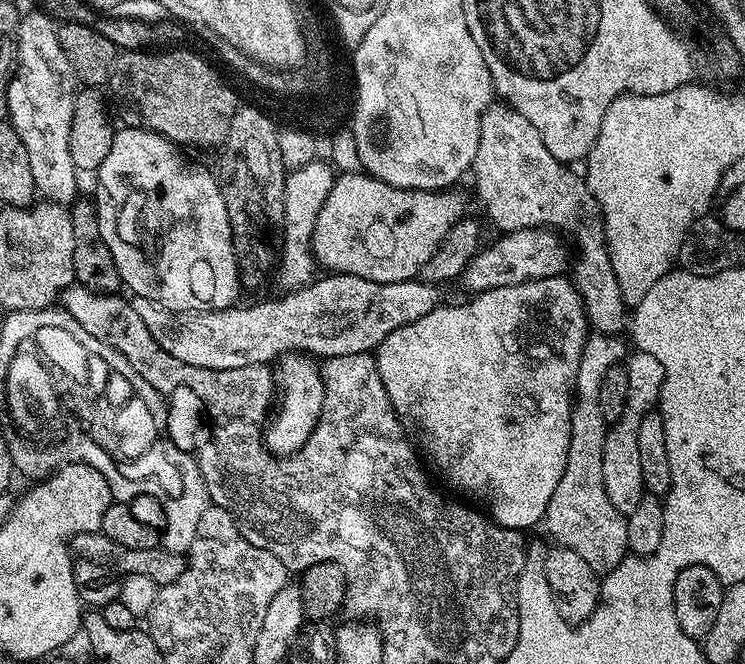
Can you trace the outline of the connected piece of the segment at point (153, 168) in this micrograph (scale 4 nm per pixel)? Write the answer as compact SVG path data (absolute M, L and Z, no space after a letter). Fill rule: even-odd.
M121 127L115 133L109 154L103 159L99 171L94 176L96 178L94 203L98 214L98 230L102 230L102 238L106 242L106 246L110 246L110 254L114 254L114 262L118 265L121 285L125 289L129 288L129 293L132 296L150 298L154 302L166 306L171 312L209 312L210 310L230 308L239 301L236 299L239 298L240 292L242 293L242 285L240 283L240 266L232 245L232 227L226 210L226 202L220 193L217 177L213 173L211 176L202 165L187 160L180 152L183 151L162 134L150 132L146 128Z

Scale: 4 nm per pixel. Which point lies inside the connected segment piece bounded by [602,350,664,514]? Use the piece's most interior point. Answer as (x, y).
(621, 469)

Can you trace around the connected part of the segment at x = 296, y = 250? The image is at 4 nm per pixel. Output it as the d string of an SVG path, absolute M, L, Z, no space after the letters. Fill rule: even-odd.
M317 158L287 173L284 181L284 245L278 248L280 265L276 268L276 280L284 290L295 290L312 283L318 276L318 265L312 254L314 226L318 222L318 214L326 202L332 189L334 168L331 163Z

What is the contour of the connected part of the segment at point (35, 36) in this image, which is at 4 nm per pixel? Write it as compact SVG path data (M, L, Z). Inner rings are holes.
M46 12L21 15L16 35L16 63L8 81L8 116L12 129L30 154L36 191L45 201L71 205L77 199L78 171L70 156L70 128L78 81L58 42L57 21Z

